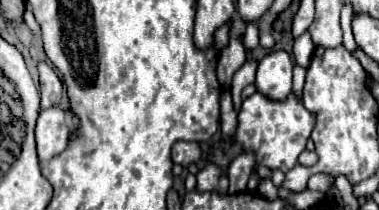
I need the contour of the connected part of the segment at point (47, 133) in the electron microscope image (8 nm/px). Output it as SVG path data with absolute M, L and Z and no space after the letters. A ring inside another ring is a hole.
M50 107L38 115L36 145L40 161L48 161L62 153L70 141L70 127L64 123L64 109Z

